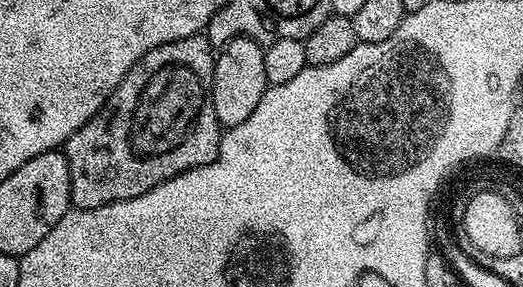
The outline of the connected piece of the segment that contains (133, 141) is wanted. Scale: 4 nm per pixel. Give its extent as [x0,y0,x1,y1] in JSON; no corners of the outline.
[63,33,223,210]

